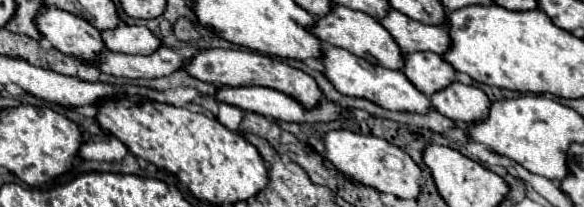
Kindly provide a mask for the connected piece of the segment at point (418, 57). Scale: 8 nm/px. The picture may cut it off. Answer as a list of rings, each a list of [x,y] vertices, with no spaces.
[[[419,51],[405,57],[407,57],[407,65],[403,73],[427,97],[457,81],[457,71],[453,69],[453,65],[447,63],[437,53]]]

